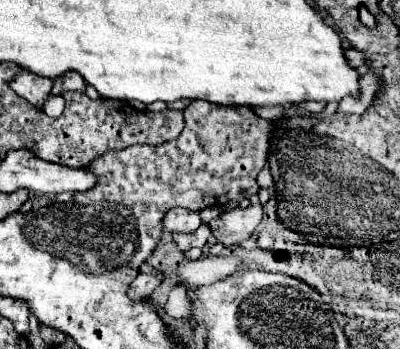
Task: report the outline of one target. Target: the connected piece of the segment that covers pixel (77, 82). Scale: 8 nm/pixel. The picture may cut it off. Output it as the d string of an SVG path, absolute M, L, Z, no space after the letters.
M67 72L67 74L63 74L63 76L59 76L59 78L53 80L53 90L51 90L51 94L61 96L63 92L85 92L86 86L87 83L77 72Z

